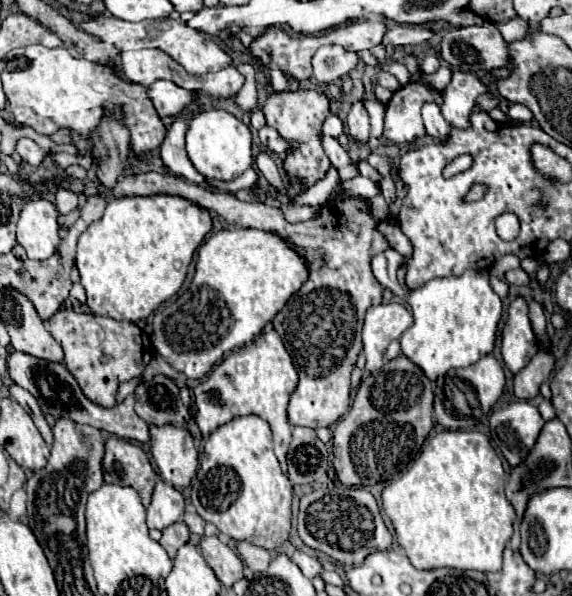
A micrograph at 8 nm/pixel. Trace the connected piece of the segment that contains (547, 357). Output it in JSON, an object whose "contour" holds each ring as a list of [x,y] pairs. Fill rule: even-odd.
{"contour":[[[540,350],[538,354],[534,354],[528,366],[514,376],[514,396],[520,400],[532,400],[538,394],[540,384],[548,380],[552,368],[554,368],[554,358],[550,352]]]}

